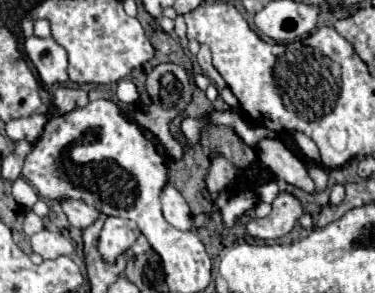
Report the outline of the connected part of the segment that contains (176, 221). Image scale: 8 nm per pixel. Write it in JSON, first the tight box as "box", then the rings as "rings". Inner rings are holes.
{"box":[162,184,192,230],"rings":[[[172,184],[162,190],[162,214],[174,228],[192,230],[192,212],[184,204],[182,194]]]}

